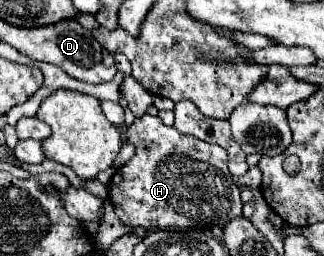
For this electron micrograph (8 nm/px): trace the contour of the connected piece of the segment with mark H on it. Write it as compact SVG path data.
M143 115L127 127L127 141L135 145L135 155L117 169L107 185L109 201L123 225L145 227L147 231L157 231L157 227L213 229L241 215L239 187L229 175L223 147L183 135L151 115Z

